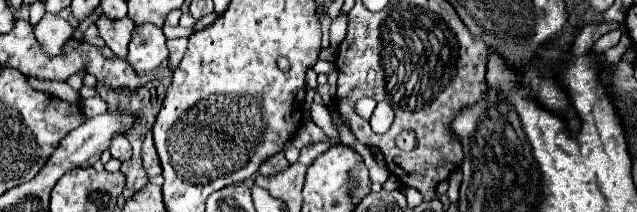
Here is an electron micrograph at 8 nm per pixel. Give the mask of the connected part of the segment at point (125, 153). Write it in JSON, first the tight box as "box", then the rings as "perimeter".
{"box":[109,136,131,162],"perimeter":[[[115,136],[115,140],[111,142],[109,150],[111,150],[111,156],[117,158],[117,160],[121,160],[121,162],[131,160],[131,146],[129,146],[129,142],[127,142],[125,136]]]}

